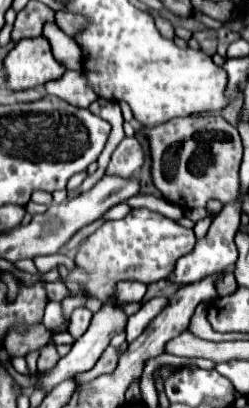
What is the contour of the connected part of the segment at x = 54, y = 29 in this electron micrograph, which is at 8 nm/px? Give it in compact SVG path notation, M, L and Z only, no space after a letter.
M46 21L42 33L50 41L54 57L60 63L64 63L66 69L82 69L84 55L82 55L80 47L74 43L74 39L70 39L64 31L60 31L60 27L56 23L50 23L50 21Z

